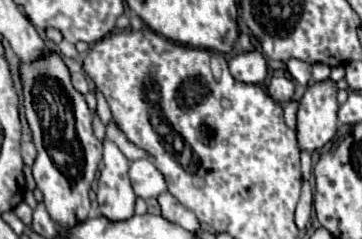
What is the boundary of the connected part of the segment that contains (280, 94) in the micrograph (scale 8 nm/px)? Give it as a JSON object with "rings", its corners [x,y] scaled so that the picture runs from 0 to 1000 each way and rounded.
{"rings":[[[751,322],[740,356],[740,389],[768,431],[796,431],[812,406],[812,347],[790,322]]]}

